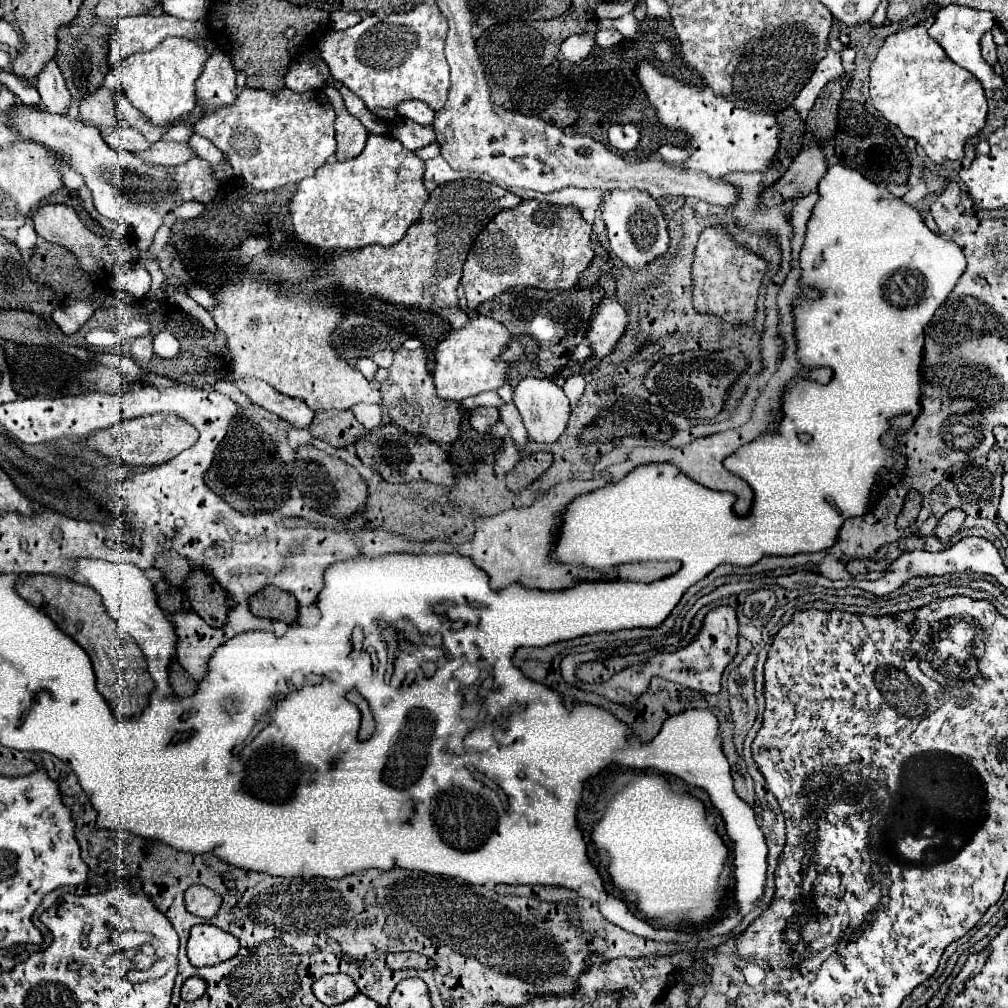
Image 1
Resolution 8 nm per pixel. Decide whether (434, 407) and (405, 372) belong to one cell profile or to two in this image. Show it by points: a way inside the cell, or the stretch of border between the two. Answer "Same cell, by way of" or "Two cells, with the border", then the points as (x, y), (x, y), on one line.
Same cell, by way of (406, 389)

